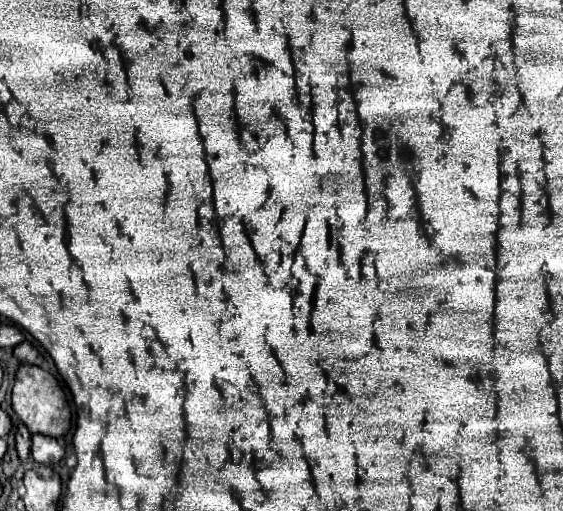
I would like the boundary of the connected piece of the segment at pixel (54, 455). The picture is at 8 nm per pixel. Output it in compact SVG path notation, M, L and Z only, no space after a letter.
M34 435L32 437L32 459L38 463L60 463L64 457L64 445L58 443L58 439L48 437L48 435Z

